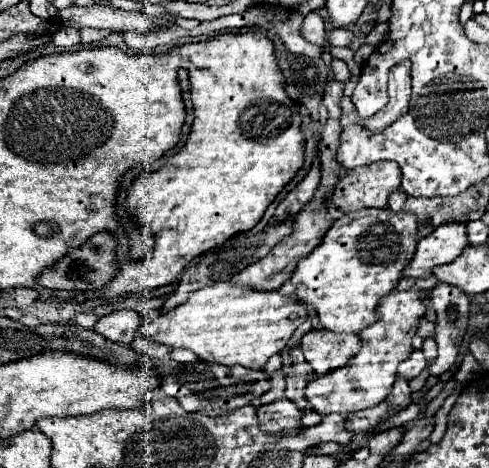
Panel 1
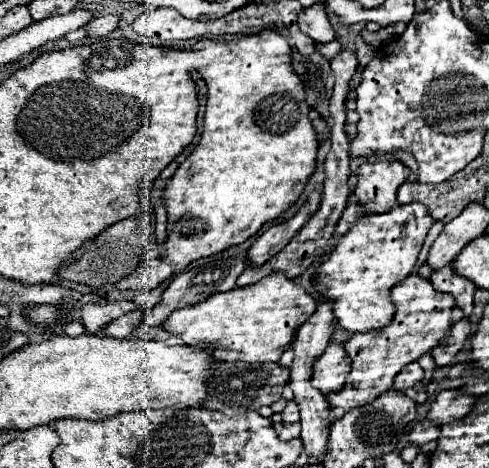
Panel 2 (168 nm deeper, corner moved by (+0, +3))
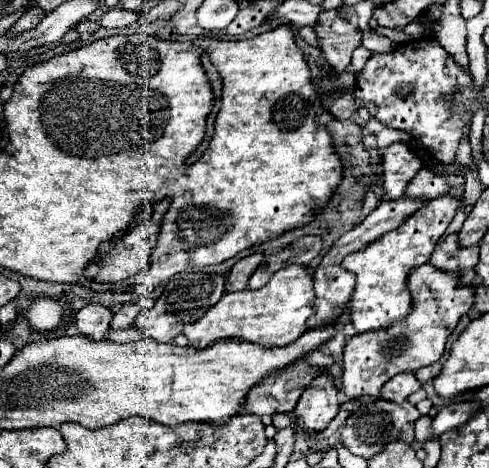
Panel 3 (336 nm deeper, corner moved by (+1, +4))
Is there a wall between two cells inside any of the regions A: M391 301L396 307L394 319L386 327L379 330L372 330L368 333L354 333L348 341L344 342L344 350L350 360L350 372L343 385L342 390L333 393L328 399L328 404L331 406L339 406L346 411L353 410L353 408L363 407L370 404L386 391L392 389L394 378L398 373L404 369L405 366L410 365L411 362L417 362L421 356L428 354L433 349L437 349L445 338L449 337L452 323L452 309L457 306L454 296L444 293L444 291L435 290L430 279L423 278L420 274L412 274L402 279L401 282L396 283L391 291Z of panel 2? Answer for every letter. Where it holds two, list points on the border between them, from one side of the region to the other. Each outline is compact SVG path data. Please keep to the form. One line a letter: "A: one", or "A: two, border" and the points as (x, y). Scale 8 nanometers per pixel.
A: one

